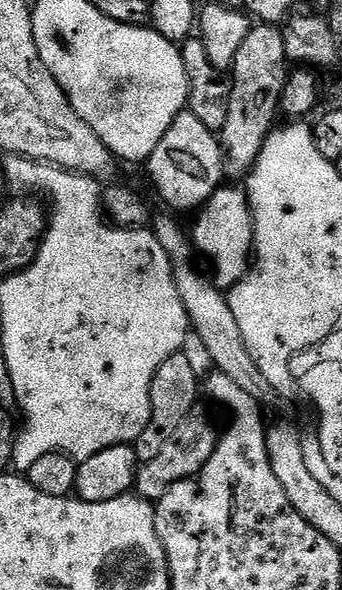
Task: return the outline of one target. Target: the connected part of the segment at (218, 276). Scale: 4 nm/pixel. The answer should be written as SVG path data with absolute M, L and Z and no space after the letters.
M239 185L220 186L219 190L209 196L195 217L195 224L189 227L189 234L196 252L202 258L204 255L211 266L210 278L220 289L234 287L247 271L255 246L255 222L251 219L251 205L247 201L246 190Z

